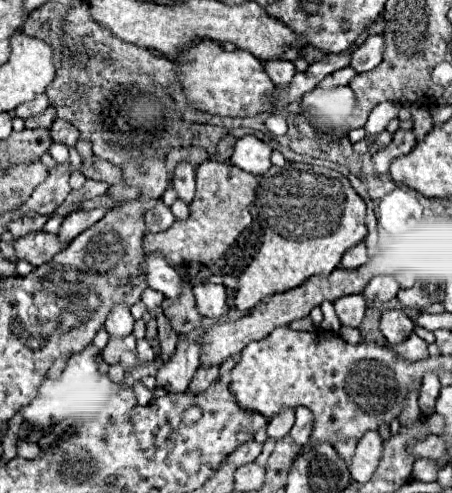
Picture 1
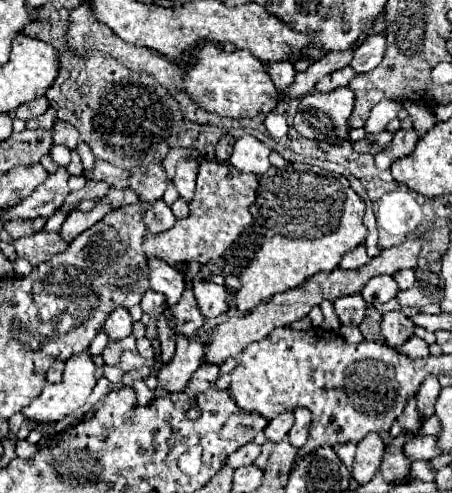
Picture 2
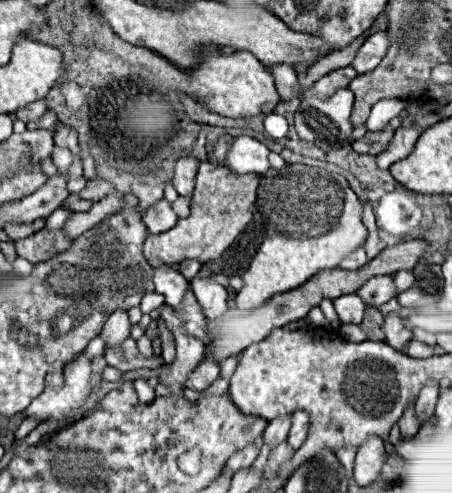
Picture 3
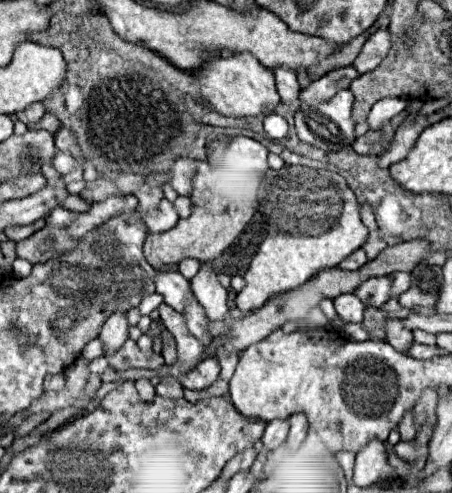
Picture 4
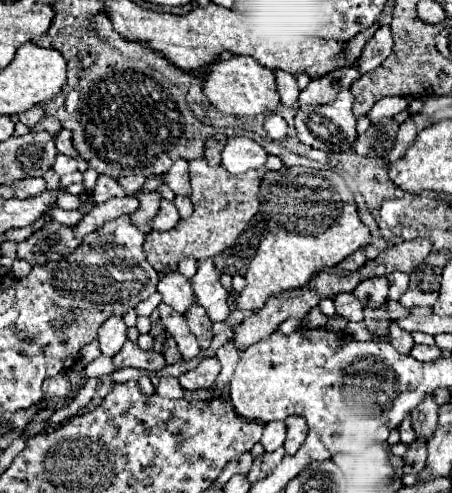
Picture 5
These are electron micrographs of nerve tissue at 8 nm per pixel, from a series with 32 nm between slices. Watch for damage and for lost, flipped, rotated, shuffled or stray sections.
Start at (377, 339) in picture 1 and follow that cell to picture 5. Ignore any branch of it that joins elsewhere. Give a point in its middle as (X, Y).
(377, 320)

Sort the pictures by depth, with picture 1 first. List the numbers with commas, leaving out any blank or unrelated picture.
1, 2, 3, 4, 5

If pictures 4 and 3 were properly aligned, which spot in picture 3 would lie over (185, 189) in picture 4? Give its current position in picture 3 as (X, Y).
(185, 189)

